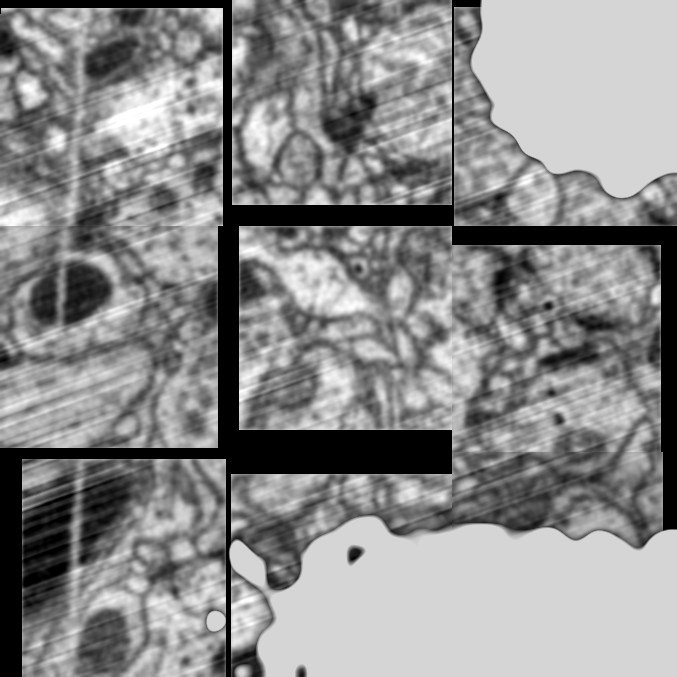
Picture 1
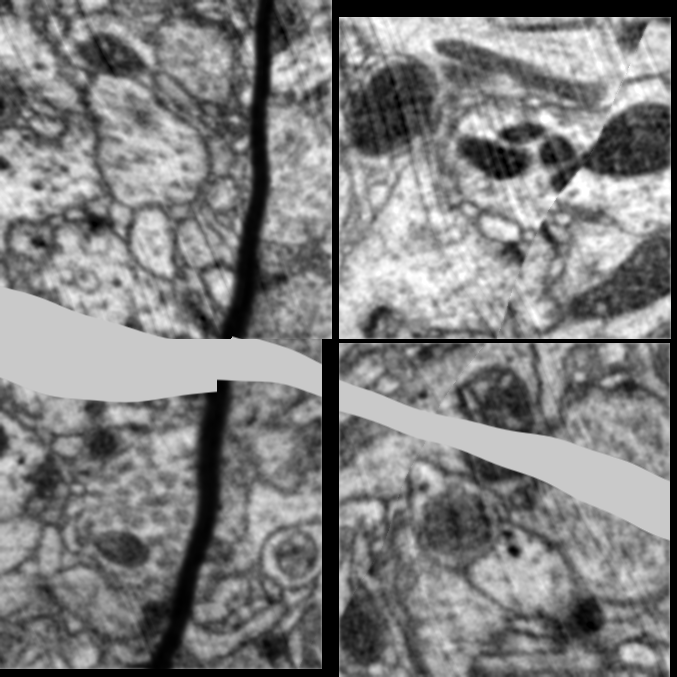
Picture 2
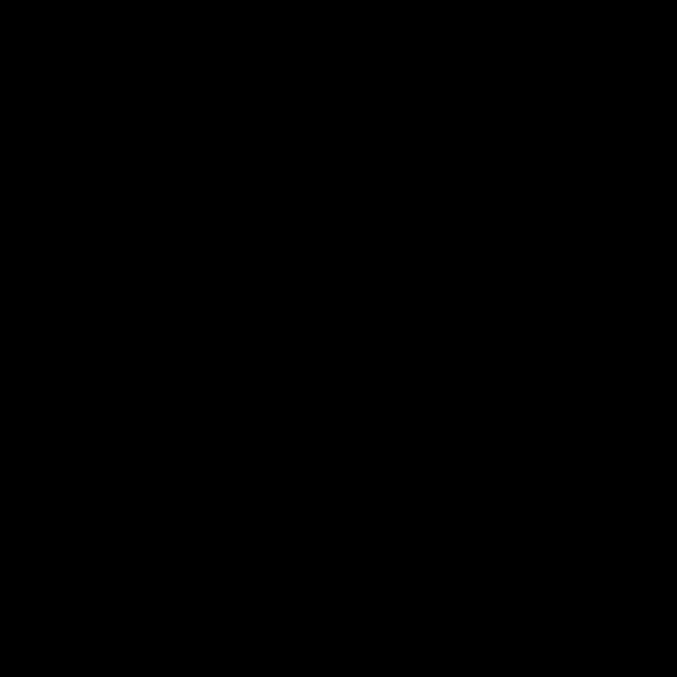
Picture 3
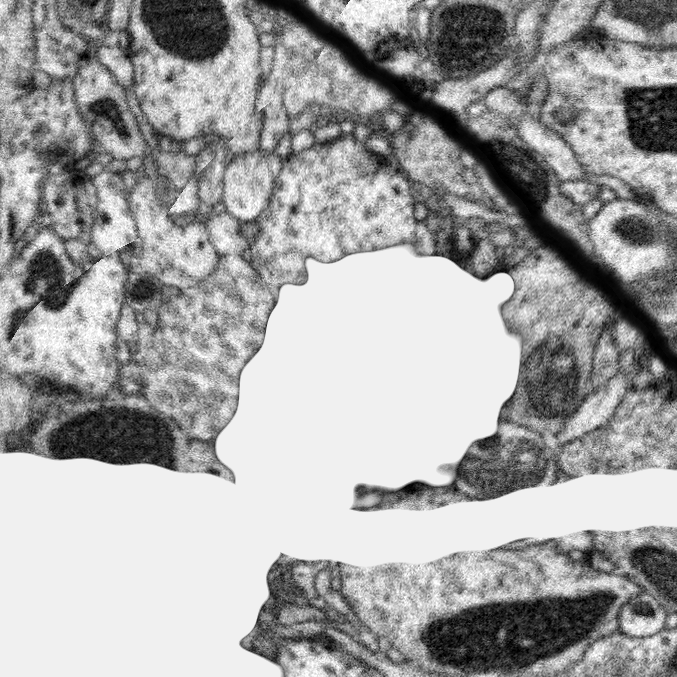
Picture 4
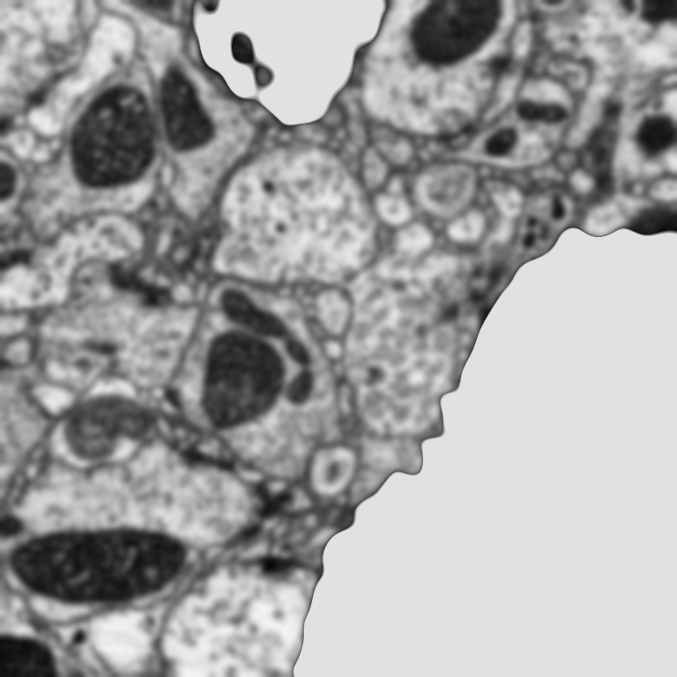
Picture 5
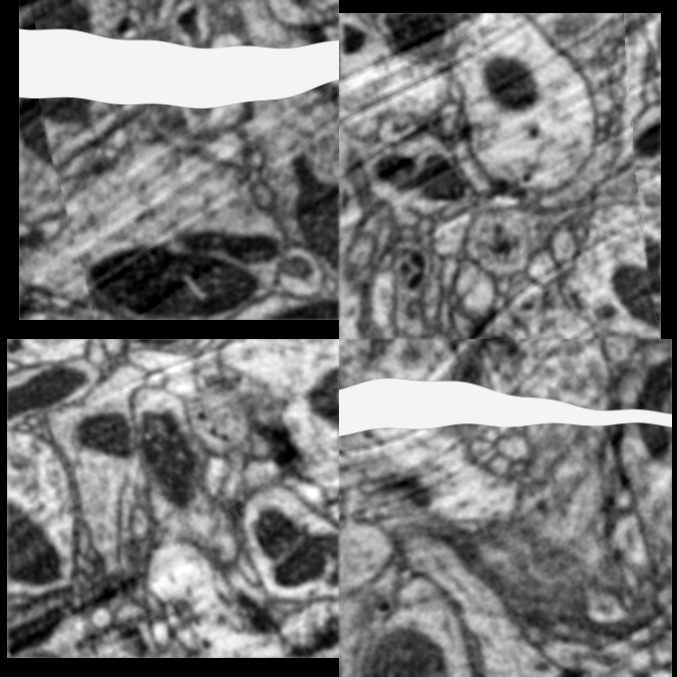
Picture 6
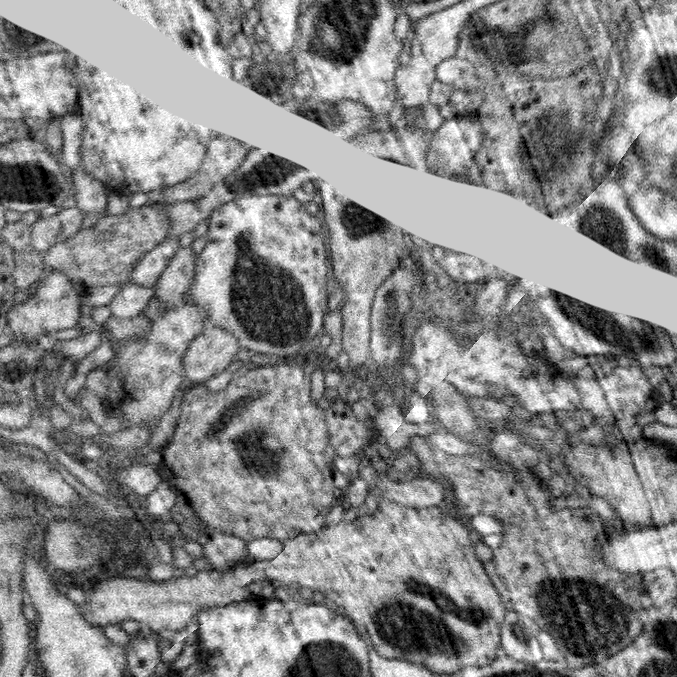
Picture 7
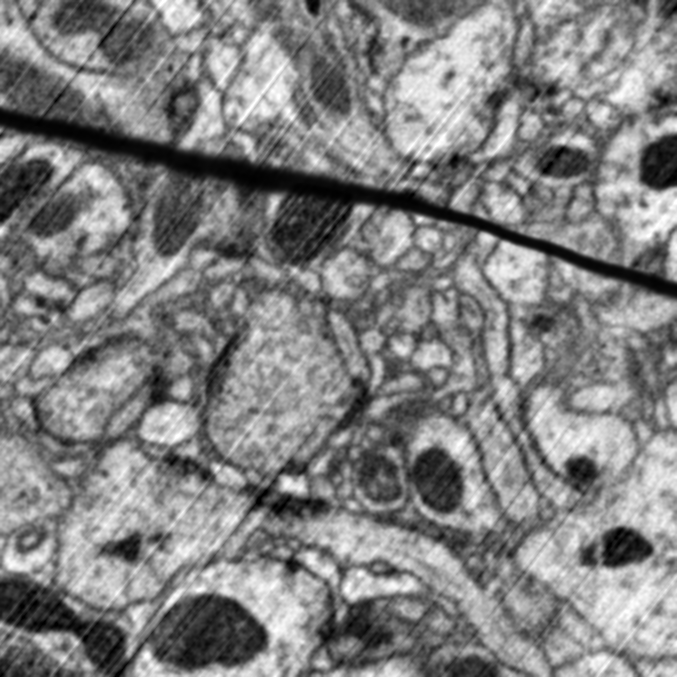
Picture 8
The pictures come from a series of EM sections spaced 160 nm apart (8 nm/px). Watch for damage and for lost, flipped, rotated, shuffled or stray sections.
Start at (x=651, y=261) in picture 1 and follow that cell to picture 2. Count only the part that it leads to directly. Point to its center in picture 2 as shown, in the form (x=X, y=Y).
(x=416, y=260)

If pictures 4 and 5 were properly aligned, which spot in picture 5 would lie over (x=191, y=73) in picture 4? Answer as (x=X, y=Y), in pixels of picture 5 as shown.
(x=439, y=81)

